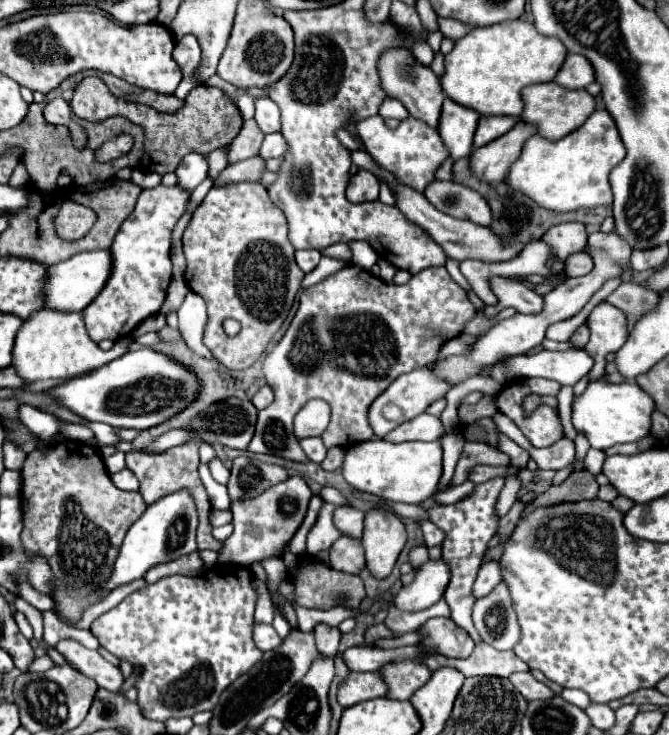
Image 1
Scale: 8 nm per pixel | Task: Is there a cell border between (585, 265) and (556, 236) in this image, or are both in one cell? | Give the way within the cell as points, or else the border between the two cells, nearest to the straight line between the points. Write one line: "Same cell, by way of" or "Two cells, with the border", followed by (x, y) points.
Two cells, with the border (563, 266), (566, 264), (567, 257), (570, 257), (573, 253), (580, 253), (581, 251), (585, 250)

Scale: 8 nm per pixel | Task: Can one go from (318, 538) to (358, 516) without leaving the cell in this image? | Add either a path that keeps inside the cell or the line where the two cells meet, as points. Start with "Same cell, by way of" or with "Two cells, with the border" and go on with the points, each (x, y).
Two cells, with the border (337, 506), (333, 513), (333, 523), (335, 523), (335, 527), (339, 529), (339, 531), (343, 532), (344, 536)

